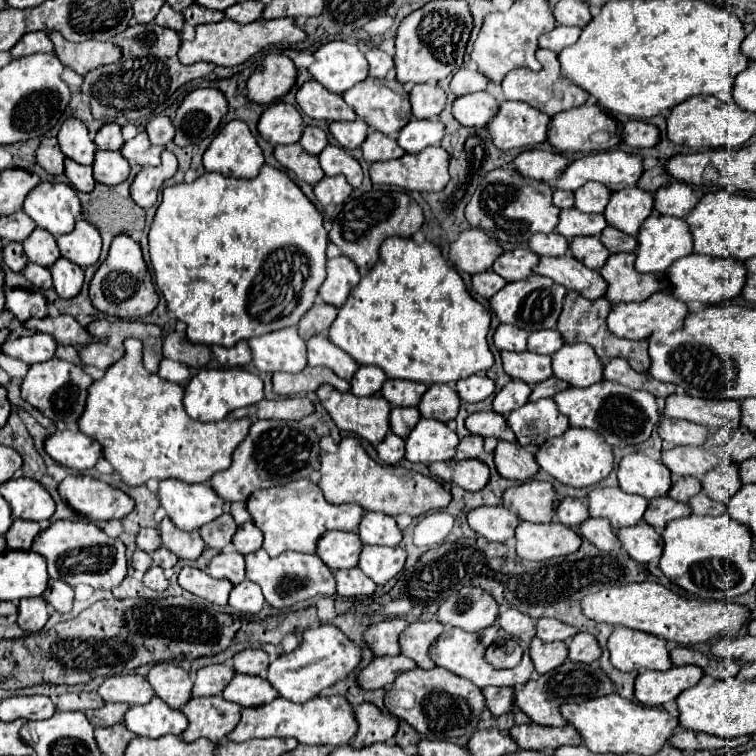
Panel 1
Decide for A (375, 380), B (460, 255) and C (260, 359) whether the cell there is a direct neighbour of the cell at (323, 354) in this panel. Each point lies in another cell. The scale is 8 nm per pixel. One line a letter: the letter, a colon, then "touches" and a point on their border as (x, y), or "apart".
A: touches (353, 373)
B: apart
C: touches (306, 353)

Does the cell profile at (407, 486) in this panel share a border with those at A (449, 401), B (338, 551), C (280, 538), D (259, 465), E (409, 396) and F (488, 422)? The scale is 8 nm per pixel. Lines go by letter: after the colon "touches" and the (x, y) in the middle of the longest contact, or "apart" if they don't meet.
A: apart
B: apart
C: touches (338, 504)
D: touches (319, 461)
E: apart
F: apart

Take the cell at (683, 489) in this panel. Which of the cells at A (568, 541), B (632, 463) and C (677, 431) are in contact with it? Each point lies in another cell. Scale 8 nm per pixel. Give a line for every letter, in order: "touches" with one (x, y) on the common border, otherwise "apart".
A: apart
B: touches (670, 486)
C: apart

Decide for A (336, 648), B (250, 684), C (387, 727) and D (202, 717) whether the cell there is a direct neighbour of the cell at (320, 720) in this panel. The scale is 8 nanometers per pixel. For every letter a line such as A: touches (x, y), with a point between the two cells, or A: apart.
A: touches (298, 702)
B: touches (261, 704)
C: touches (357, 722)
D: touches (236, 724)

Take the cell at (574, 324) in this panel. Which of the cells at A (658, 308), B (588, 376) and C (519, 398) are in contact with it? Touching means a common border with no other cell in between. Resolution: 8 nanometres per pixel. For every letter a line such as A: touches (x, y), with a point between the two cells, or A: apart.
A: touches (616, 334)
B: touches (589, 346)
C: apart

